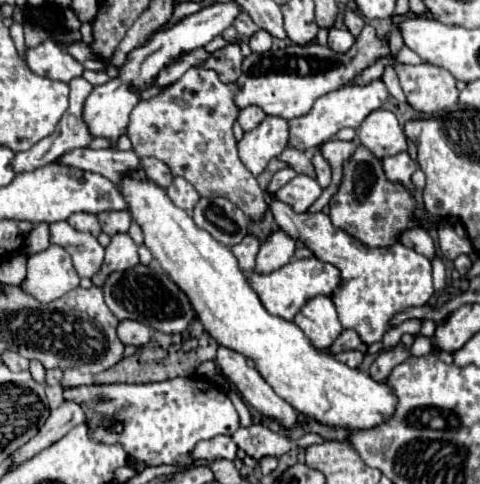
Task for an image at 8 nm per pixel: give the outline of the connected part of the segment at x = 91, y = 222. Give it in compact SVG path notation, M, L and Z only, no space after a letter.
M74 213L66 219L76 231L84 231L84 233L90 233L94 237L100 235L100 223L96 219L96 215L90 215L90 213Z

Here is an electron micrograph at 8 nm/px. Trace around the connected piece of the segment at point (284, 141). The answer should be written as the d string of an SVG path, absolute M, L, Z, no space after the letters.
M266 117L256 129L246 131L238 141L238 157L244 167L258 177L272 157L278 157L288 147L288 121Z

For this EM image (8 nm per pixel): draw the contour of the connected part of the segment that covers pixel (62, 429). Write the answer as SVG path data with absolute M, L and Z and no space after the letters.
M64 401L58 409L54 409L48 417L48 421L42 425L40 433L36 437L32 437L32 441L28 441L26 445L22 445L14 455L12 455L12 467L18 467L20 463L32 459L34 455L38 455L42 449L54 445L58 439L62 439L70 429L74 429L76 425L84 423L84 411L80 409L80 405L72 403L72 401Z

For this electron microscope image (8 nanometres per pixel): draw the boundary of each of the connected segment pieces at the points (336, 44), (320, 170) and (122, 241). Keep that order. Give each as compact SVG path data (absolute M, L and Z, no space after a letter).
M330 29L330 37L328 37L328 47L336 53L346 53L352 45L354 45L354 37L348 29Z
M316 147L316 153L314 153L314 157L312 157L312 163L314 163L314 167L316 167L316 179L318 179L318 183L320 183L322 187L328 187L328 185L332 183L332 167L330 167L330 163L322 157L320 147Z
M118 233L112 237L110 245L106 247L106 257L104 257L104 269L92 277L94 285L104 285L104 277L112 271L120 269L130 269L132 265L138 265L138 245L132 241L128 233Z

